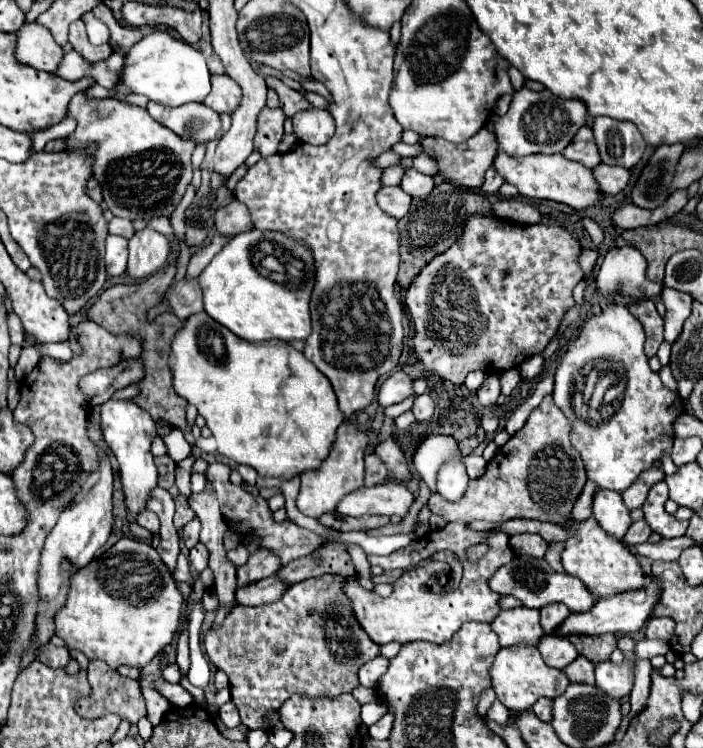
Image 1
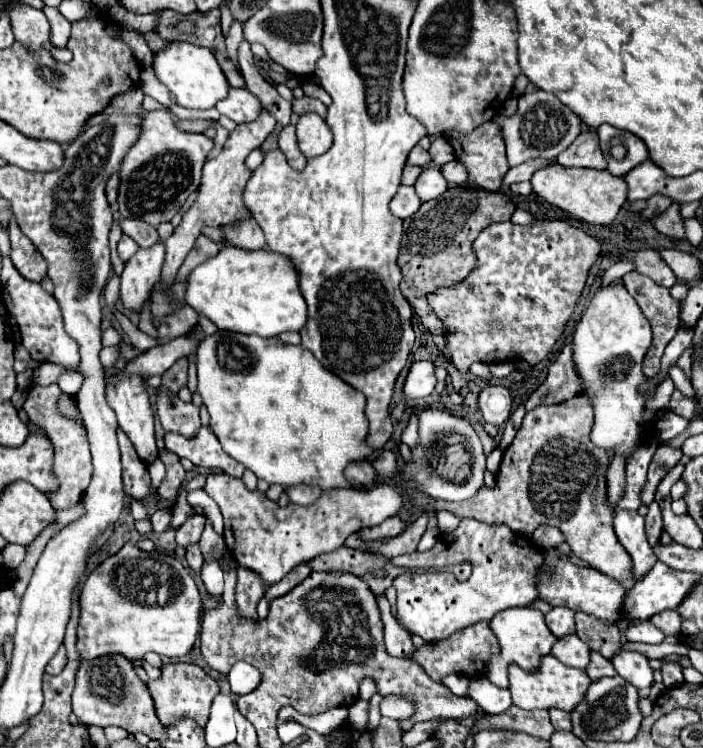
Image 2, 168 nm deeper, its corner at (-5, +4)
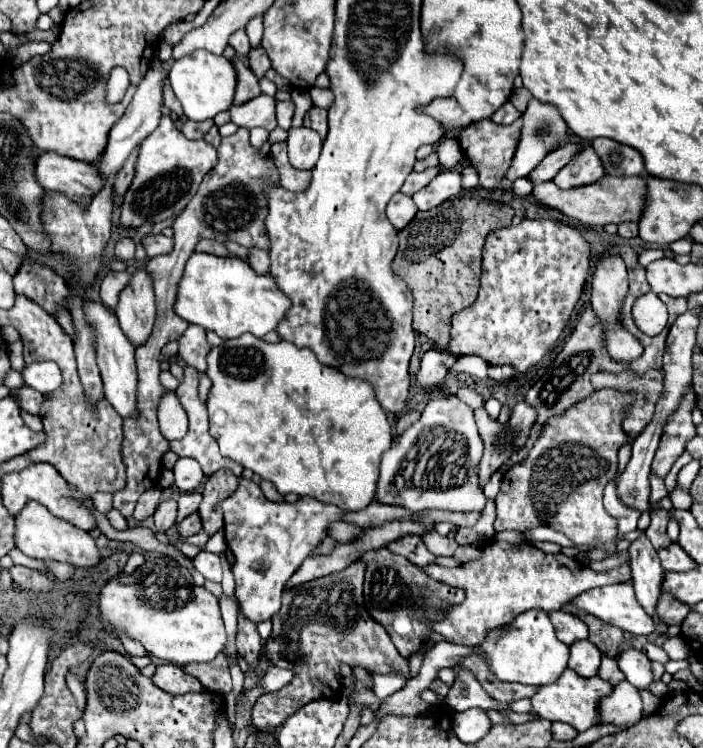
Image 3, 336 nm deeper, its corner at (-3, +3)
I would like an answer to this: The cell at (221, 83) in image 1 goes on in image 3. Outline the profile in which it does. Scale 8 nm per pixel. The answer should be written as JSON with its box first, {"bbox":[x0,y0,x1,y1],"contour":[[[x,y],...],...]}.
{"bbox":[229,95,277,131],"contour":[[[259,95],[243,105],[231,105],[229,107],[231,121],[239,127],[265,127],[267,131],[273,131],[277,127],[275,121],[275,99],[269,95]]]}

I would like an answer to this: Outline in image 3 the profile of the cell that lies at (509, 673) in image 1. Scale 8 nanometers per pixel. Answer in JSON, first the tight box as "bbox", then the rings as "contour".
{"bbox":[531,669,613,731],"contour":[[[565,669],[559,679],[551,685],[543,685],[537,689],[537,693],[531,697],[533,711],[549,721],[563,721],[573,725],[577,731],[587,731],[597,723],[597,703],[603,695],[607,695],[613,689],[611,683],[603,681],[601,677],[581,677],[573,669]]]}

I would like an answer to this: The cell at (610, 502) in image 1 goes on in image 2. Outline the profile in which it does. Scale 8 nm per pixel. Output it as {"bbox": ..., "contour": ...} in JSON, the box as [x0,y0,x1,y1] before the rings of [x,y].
{"bbox":[615,510,657,580],"contour":[[[615,510],[615,534],[623,548],[633,558],[633,580],[643,578],[657,562],[657,556],[653,554],[653,548],[649,546],[645,538],[643,528],[643,516],[629,510]]]}

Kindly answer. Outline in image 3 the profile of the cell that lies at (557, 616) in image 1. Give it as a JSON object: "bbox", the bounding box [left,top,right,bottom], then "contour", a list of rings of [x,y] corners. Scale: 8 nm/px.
{"bbox":[549,611,587,645],"contour":[[[551,611],[549,619],[551,619],[553,627],[555,627],[557,637],[565,645],[571,645],[573,641],[579,641],[579,639],[587,639],[587,625],[579,617],[575,617],[573,613]]]}

